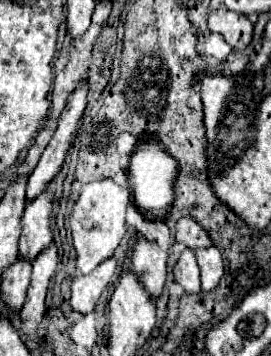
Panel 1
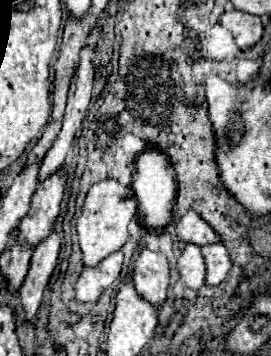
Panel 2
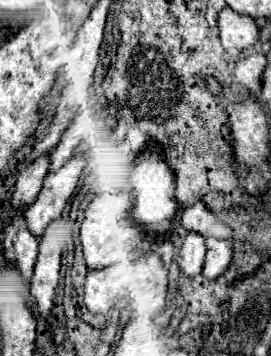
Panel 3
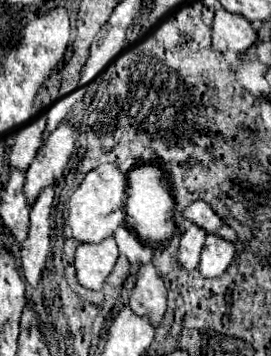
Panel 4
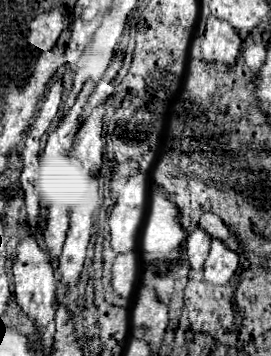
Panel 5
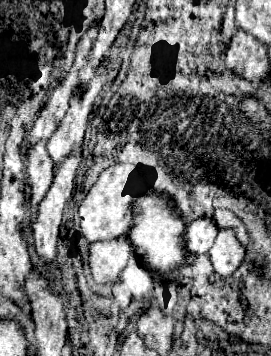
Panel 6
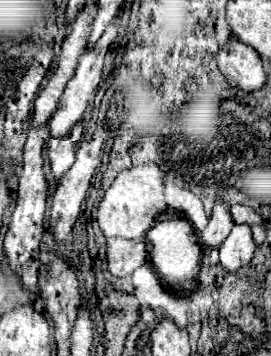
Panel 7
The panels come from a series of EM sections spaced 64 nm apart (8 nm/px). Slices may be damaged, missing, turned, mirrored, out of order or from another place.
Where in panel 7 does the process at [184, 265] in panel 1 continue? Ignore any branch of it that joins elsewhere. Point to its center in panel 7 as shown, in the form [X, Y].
[218, 228]

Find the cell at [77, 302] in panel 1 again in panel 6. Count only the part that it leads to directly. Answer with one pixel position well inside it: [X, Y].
[108, 259]

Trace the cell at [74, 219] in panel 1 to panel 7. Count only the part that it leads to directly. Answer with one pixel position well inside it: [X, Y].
[131, 207]

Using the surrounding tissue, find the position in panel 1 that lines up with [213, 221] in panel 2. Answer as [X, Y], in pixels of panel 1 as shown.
[213, 223]

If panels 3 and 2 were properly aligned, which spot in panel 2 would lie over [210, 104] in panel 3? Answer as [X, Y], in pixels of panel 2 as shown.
[214, 114]

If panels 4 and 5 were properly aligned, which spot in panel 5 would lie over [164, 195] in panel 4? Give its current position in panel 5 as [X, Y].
[168, 209]

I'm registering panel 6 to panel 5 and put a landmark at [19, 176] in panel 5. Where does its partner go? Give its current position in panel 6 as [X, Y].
[0, 168]

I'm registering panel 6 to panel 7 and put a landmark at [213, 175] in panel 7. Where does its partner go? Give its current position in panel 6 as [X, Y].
[203, 172]

